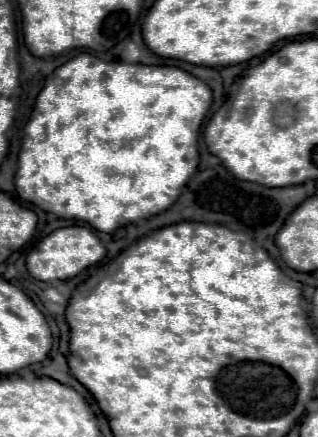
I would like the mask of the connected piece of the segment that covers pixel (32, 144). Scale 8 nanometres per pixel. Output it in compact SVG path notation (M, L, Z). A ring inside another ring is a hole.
M78 54L46 78L36 98L18 154L18 196L44 212L90 224L100 232L114 232L124 224L160 214L176 202L196 171L198 130L210 104L212 90L186 70L104 62L92 54Z

